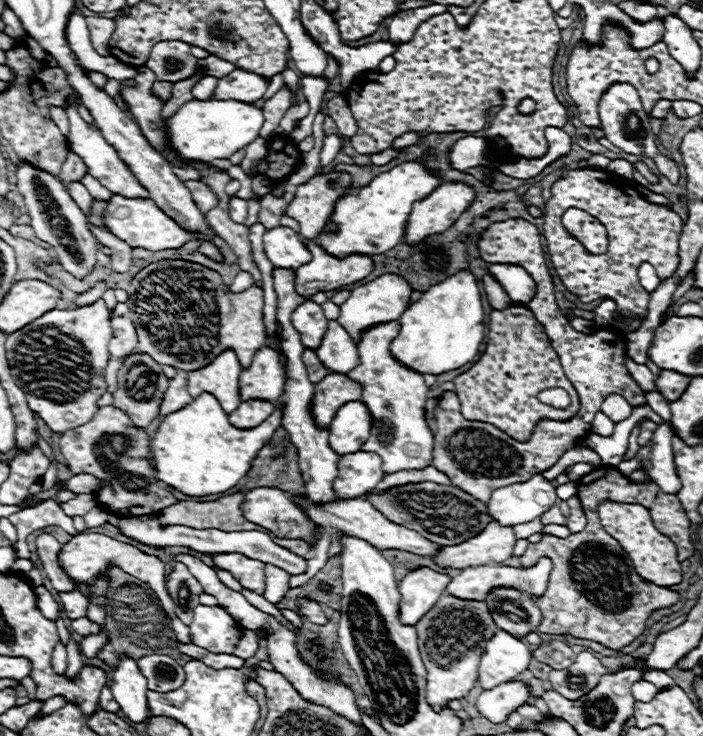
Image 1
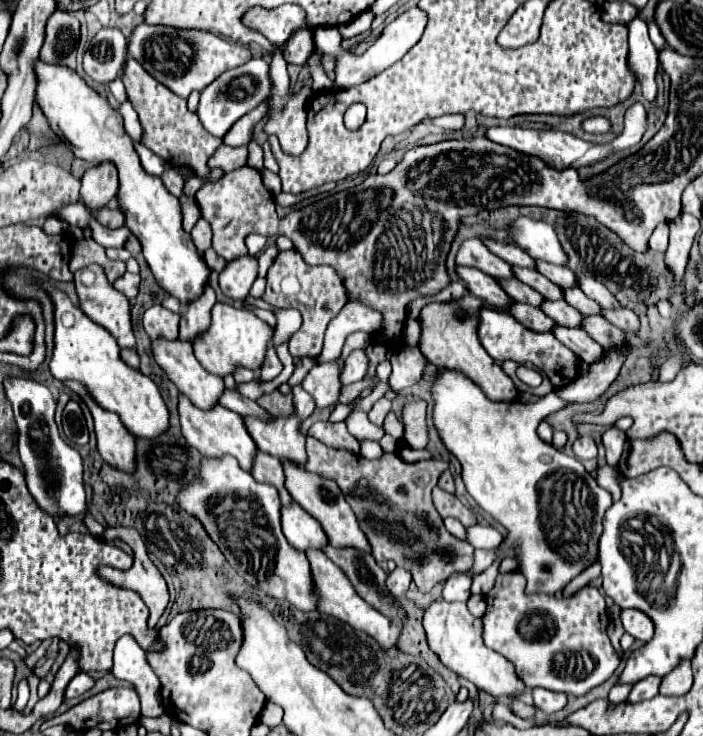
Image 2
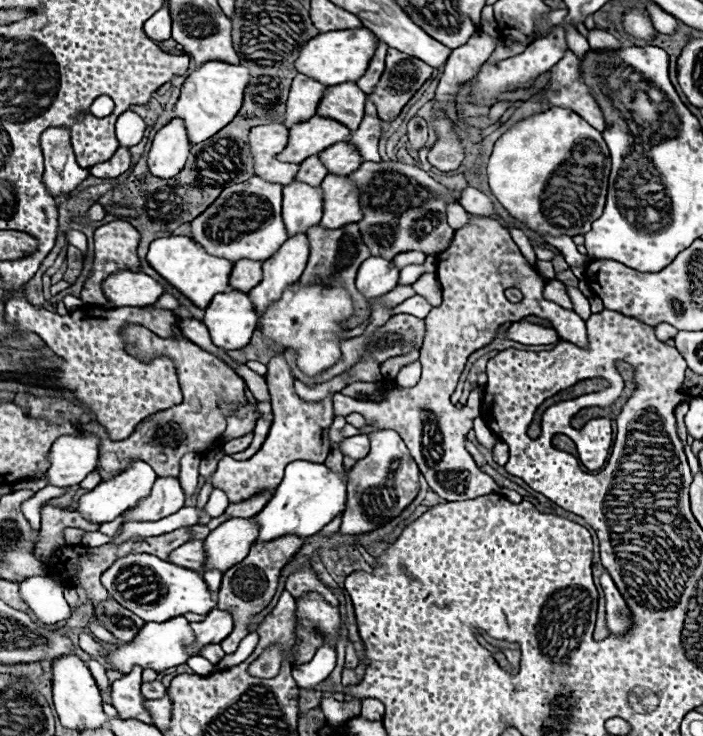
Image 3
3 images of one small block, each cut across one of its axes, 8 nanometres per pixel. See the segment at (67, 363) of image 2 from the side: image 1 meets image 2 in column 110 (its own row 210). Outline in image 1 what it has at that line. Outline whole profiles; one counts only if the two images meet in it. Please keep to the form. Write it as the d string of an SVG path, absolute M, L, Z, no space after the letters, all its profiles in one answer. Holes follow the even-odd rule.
M410 160L394 166L390 172L376 176L368 186L364 186L358 194L348 194L338 200L332 220L338 224L338 232L324 232L320 238L320 246L334 256L348 254L384 254L402 242L406 232L406 220L412 212L412 204L416 200L424 200L442 184L442 178L430 172L422 160Z

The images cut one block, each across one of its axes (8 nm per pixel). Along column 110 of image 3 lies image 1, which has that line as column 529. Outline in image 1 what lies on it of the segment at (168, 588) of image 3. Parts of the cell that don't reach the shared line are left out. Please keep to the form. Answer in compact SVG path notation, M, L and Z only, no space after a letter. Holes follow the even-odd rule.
M540 558L534 566L528 566L528 568L470 566L452 578L450 586L446 586L446 592L454 594L456 598L466 598L466 600L484 600L490 594L490 590L494 590L494 588L514 588L514 590L526 592L530 596L542 596L548 588L550 572L552 572L552 560L550 558Z

